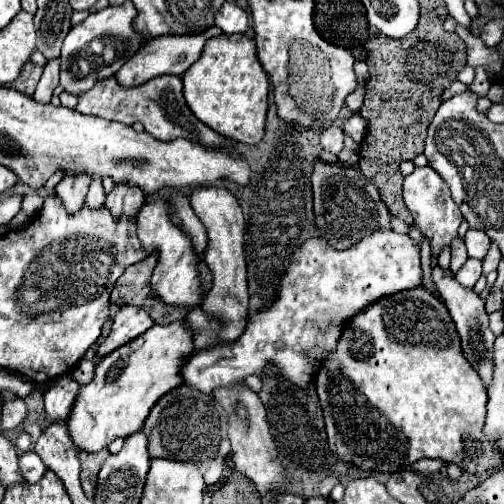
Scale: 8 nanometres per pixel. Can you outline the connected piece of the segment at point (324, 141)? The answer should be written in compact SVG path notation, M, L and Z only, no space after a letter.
M332 125L332 127L324 129L320 133L320 145L322 145L322 149L338 155L344 147L344 131L338 125Z

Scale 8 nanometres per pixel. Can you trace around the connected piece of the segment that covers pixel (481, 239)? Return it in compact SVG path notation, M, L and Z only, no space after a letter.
M468 229L466 237L464 237L464 243L466 243L468 255L472 259L484 259L486 253L488 253L488 249L490 249L490 239L480 229Z

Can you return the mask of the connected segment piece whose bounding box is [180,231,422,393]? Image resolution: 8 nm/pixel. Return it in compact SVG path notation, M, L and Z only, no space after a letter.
M394 231L372 233L346 251L332 249L324 237L308 239L280 279L276 301L250 317L246 331L234 343L188 355L180 367L180 377L184 385L212 393L218 387L236 385L248 375L262 375L270 369L306 389L350 317L384 295L420 287L420 283L420 249L408 235Z

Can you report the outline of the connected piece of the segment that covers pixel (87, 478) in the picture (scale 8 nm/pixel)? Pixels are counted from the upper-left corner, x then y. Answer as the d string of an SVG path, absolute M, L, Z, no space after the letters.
M102 449L98 453L78 453L80 465L82 465L82 489L86 493L86 497L94 497L94 487L96 487L96 477L98 477L98 469L102 467L102 461L106 461L106 457L110 457L108 449Z

